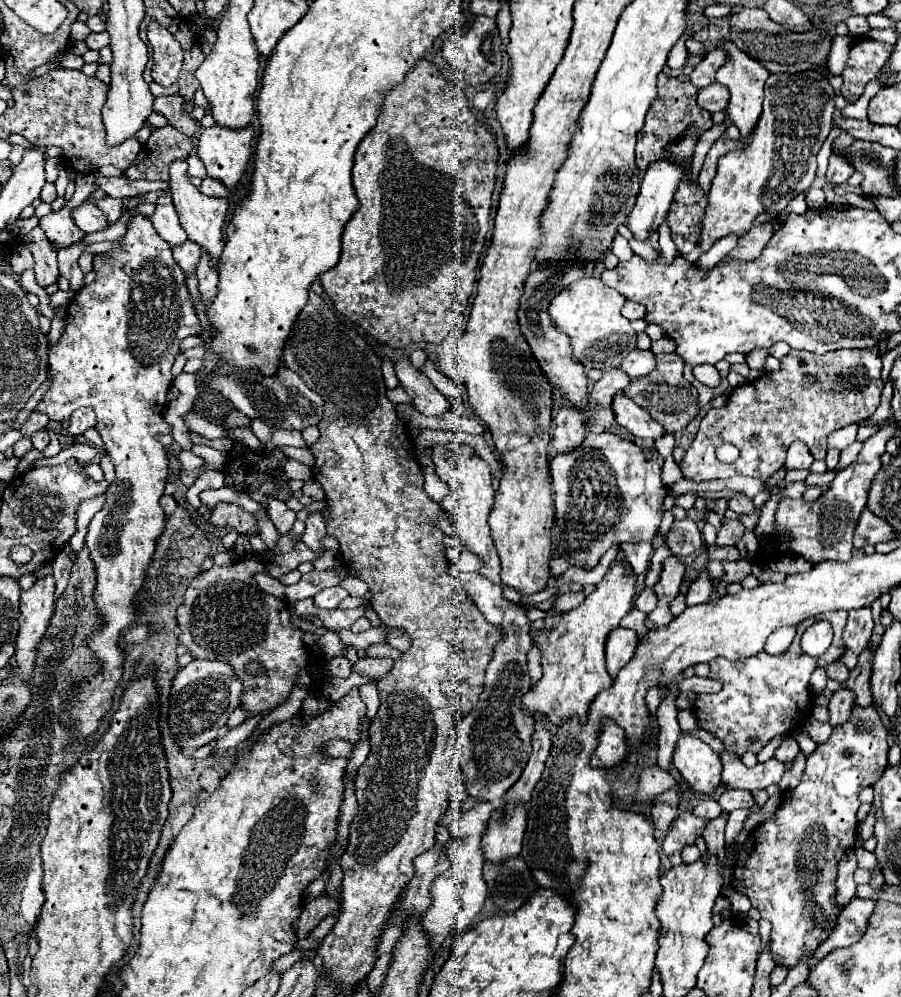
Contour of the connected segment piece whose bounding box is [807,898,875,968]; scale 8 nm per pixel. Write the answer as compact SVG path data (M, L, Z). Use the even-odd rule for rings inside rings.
M853 898L843 912L837 918L837 930L833 930L833 934L829 936L829 942L825 942L825 946L817 948L813 958L807 962L809 968L813 968L819 960L823 960L829 952L837 950L837 948L849 948L855 942L861 940L861 936L867 930L867 922L869 916L875 908L873 900L861 900L861 898Z

